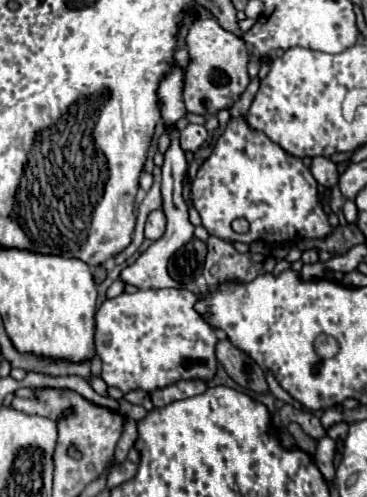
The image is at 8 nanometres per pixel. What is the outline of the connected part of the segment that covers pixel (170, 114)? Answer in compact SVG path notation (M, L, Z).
M178 66L170 70L170 74L162 80L158 96L162 104L162 120L166 124L174 124L178 118L186 114L184 102L182 102L182 88L184 88L184 74Z

